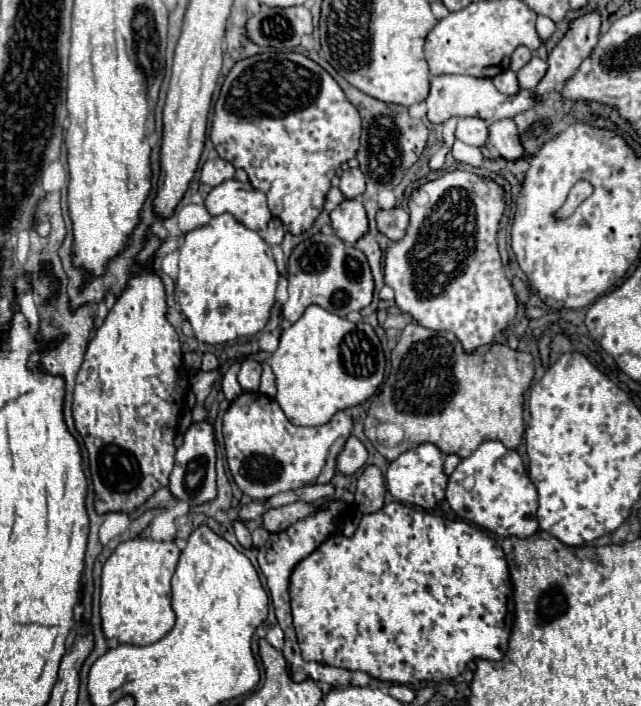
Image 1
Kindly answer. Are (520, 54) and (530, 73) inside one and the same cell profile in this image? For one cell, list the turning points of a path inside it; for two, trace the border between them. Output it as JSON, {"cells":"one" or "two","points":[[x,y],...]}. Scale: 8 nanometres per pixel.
{"cells":"two","points":[[517,73],[536,55]]}

